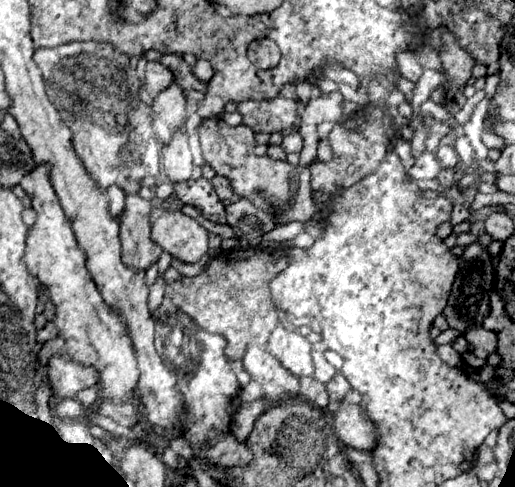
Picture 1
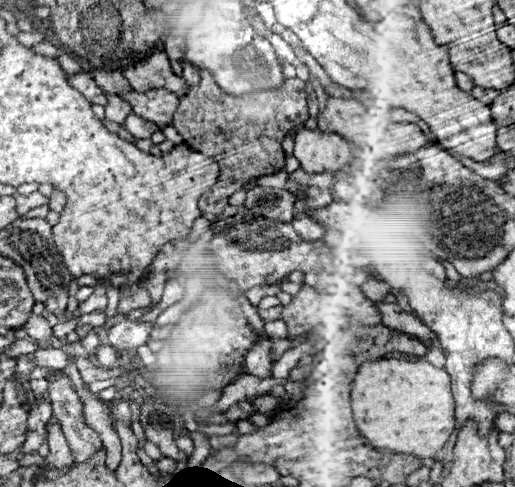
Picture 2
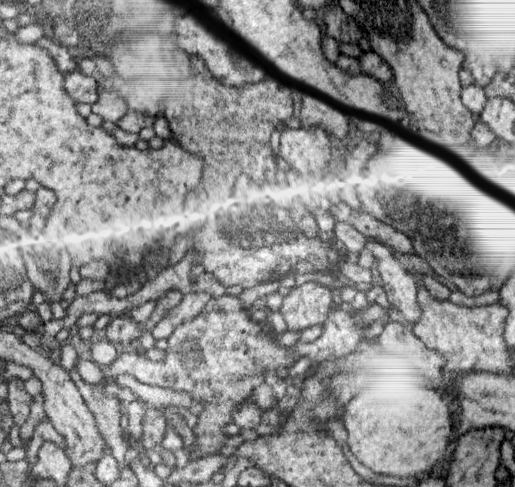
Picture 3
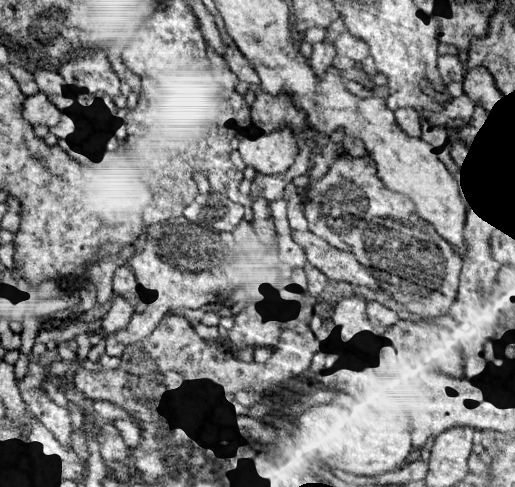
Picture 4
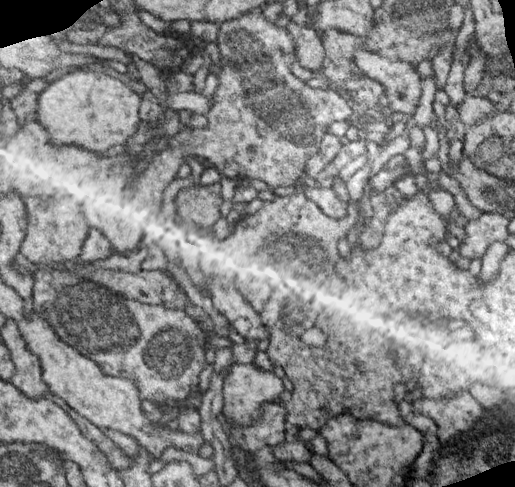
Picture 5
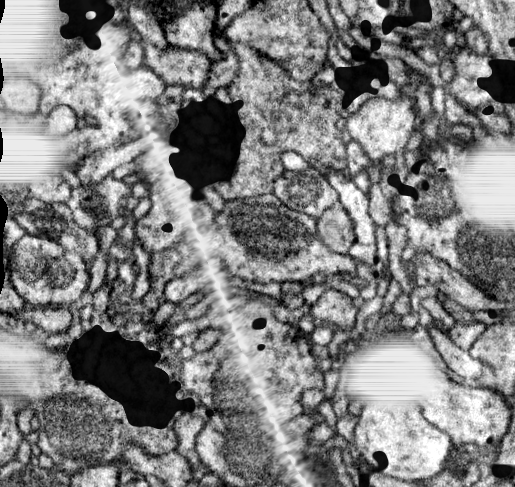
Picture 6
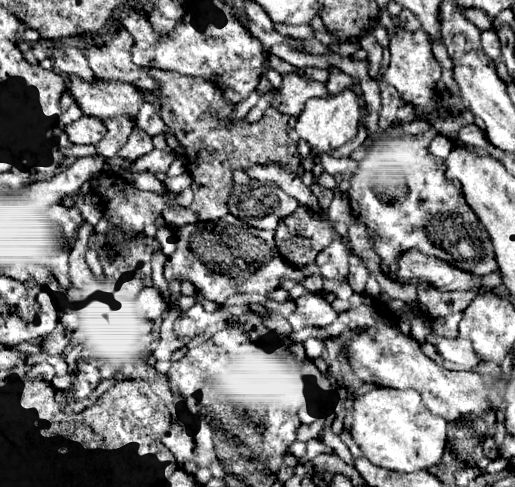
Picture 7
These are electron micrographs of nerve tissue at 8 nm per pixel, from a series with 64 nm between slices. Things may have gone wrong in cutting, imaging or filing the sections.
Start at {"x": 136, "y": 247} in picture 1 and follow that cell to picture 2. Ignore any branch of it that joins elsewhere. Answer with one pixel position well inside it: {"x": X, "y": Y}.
{"x": 345, "y": 118}

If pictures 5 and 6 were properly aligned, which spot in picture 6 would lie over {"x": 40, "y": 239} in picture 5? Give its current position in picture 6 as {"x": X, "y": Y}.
{"x": 513, "y": 356}

